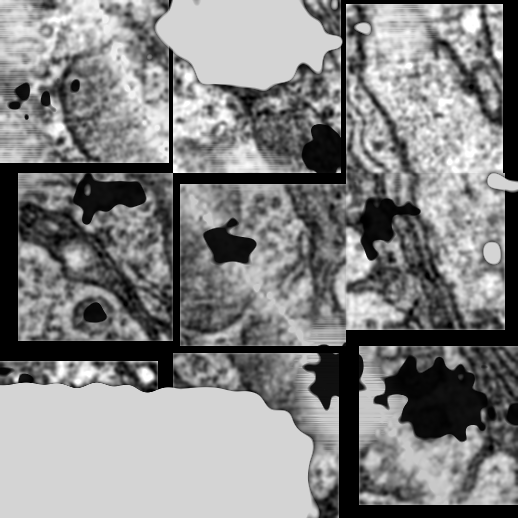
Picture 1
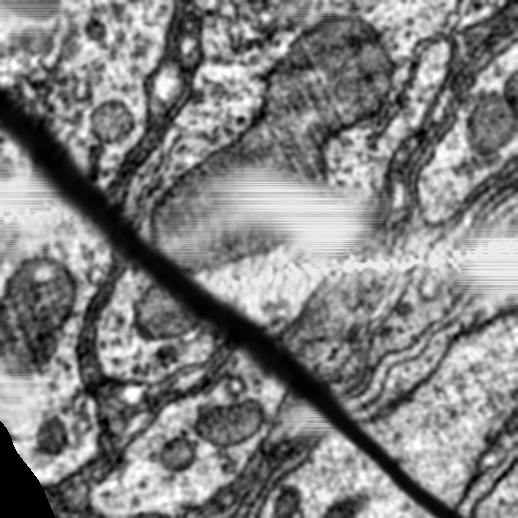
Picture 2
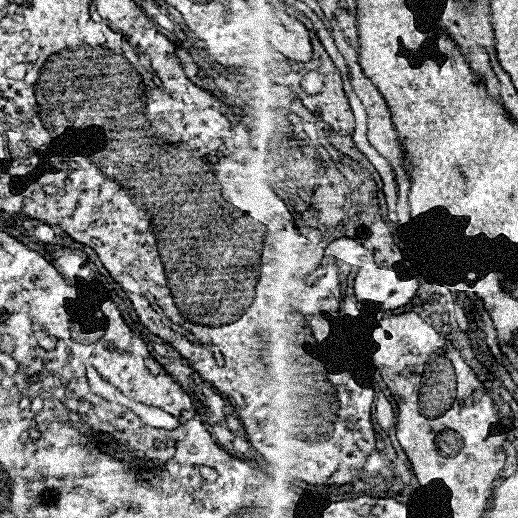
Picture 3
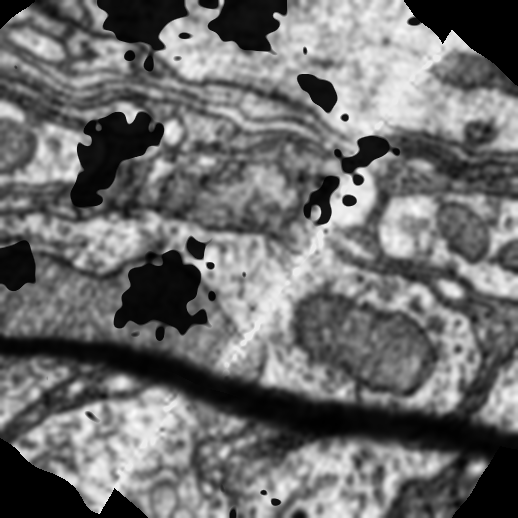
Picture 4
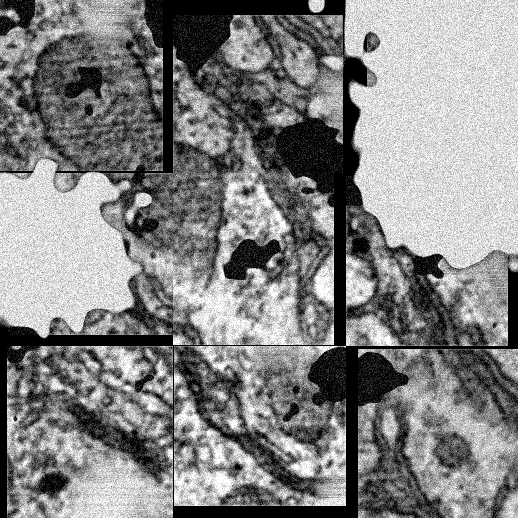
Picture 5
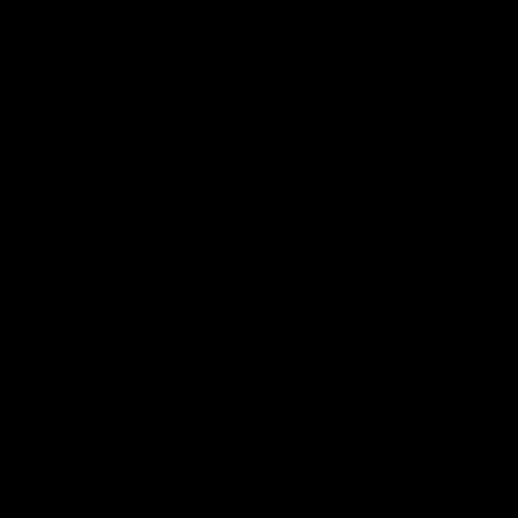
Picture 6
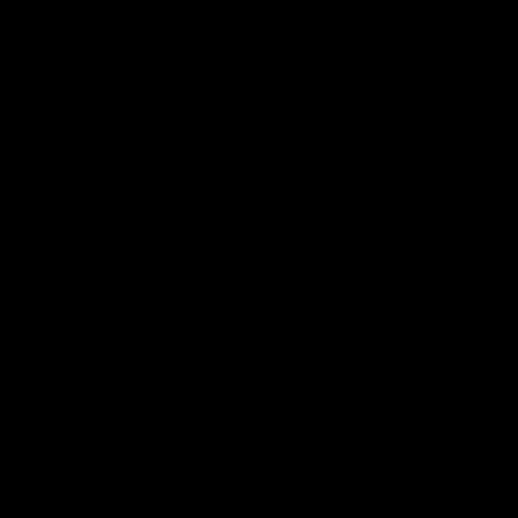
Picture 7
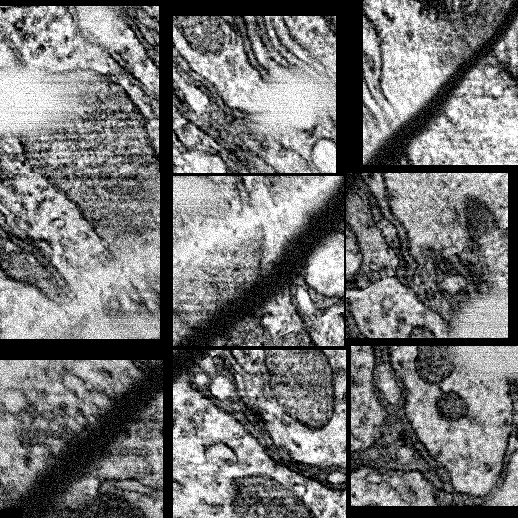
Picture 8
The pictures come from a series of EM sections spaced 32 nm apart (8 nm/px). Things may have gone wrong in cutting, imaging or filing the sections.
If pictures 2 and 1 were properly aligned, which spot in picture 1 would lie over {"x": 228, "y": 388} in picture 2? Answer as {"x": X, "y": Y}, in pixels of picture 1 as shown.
{"x": 389, "y": 357}

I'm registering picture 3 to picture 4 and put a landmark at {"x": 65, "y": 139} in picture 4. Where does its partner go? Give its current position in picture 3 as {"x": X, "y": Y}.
{"x": 241, "y": 22}

